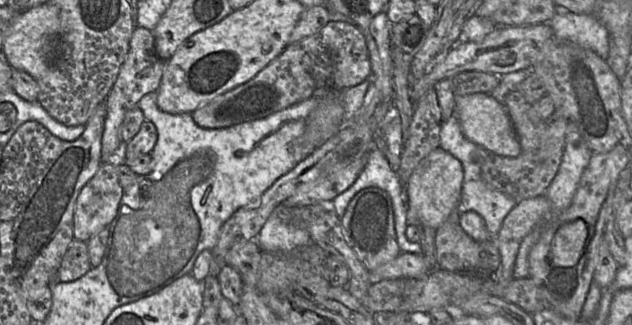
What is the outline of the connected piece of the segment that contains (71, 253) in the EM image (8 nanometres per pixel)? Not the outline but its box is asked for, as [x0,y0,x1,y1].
[56,239,91,282]

